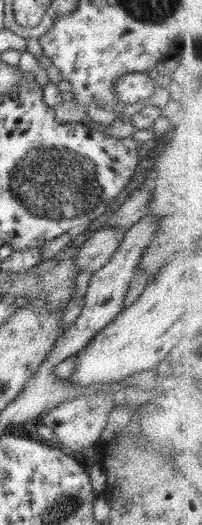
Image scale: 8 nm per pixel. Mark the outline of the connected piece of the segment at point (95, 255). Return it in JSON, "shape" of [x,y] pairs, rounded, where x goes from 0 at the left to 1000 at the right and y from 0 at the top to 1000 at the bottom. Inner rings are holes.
{"shape":[[[515,430],[480,442],[441,444],[441,453],[406,463],[371,491],[371,505],[396,516],[480,516],[554,491],[609,457],[609,446]]]}

